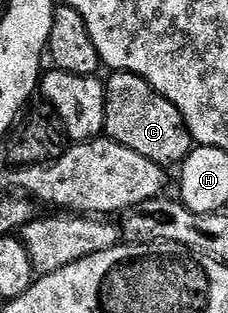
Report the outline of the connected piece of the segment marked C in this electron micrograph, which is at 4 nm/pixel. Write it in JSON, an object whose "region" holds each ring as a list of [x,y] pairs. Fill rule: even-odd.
{"region":[[[124,70],[112,73],[105,85],[106,137],[112,138],[125,148],[133,148],[141,156],[146,156],[164,168],[178,167],[193,149],[193,139],[181,112],[161,92],[157,92],[141,76]]]}

